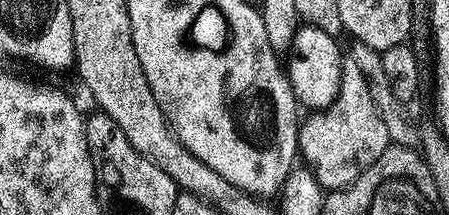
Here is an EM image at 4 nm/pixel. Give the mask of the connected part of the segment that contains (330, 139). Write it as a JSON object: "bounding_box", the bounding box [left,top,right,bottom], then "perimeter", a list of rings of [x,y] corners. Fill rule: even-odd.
{"bounding_box":[298,56,391,191],"perimeter":[[[349,56],[343,57],[340,92],[336,100],[328,108],[307,113],[301,119],[298,128],[298,152],[301,161],[305,168],[314,174],[323,191],[342,190],[345,186],[351,186],[372,164],[376,164],[376,160],[380,160],[382,153],[391,144],[388,124],[380,120],[380,112],[372,100],[368,80],[364,80],[364,72],[360,72],[360,64],[356,64],[356,60]]]}

